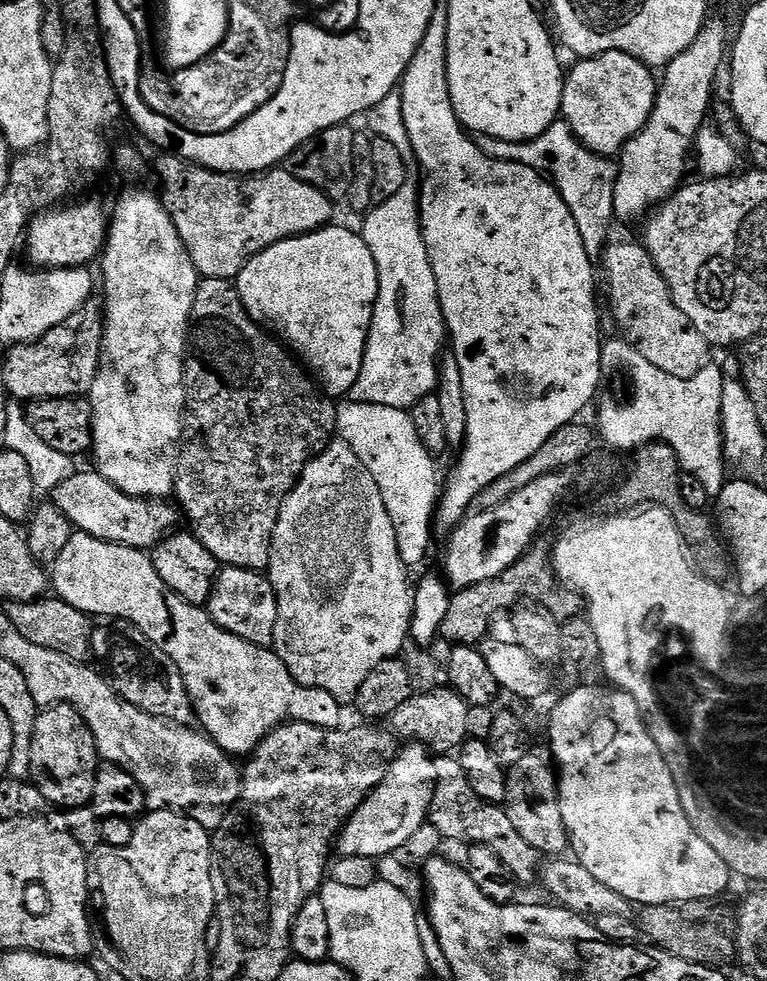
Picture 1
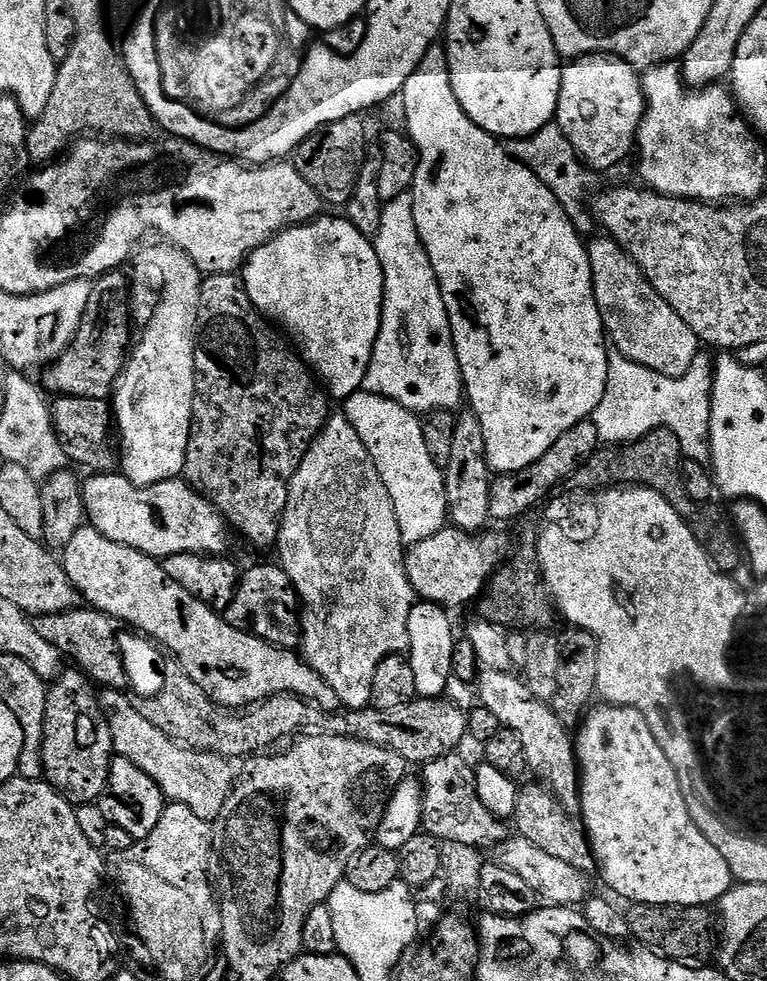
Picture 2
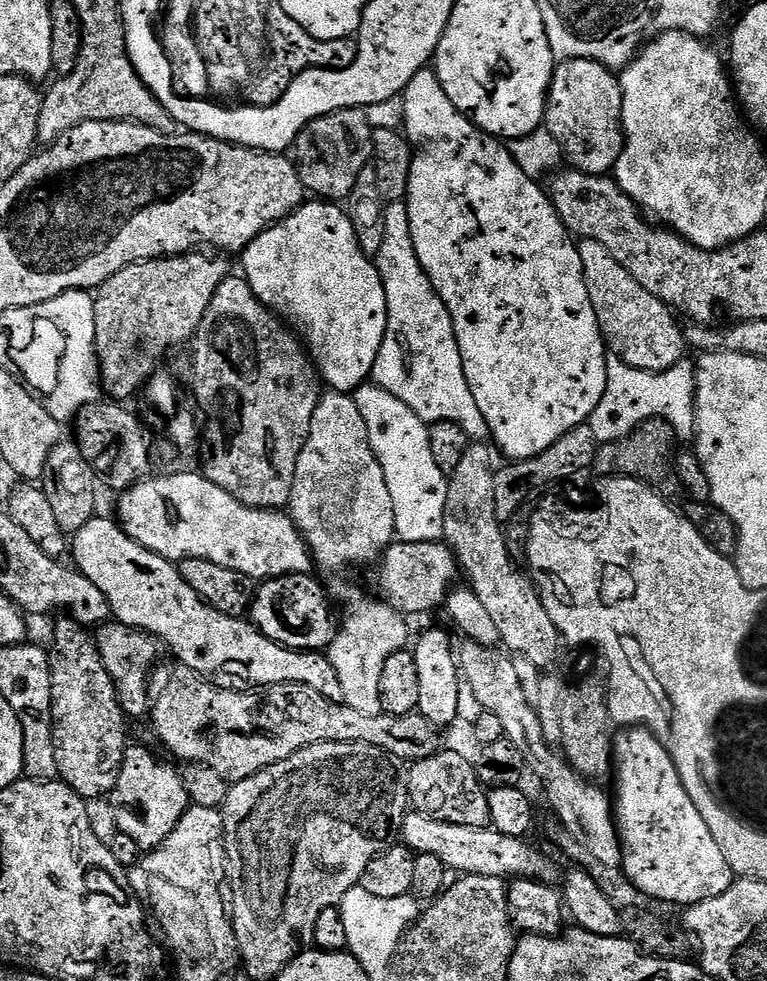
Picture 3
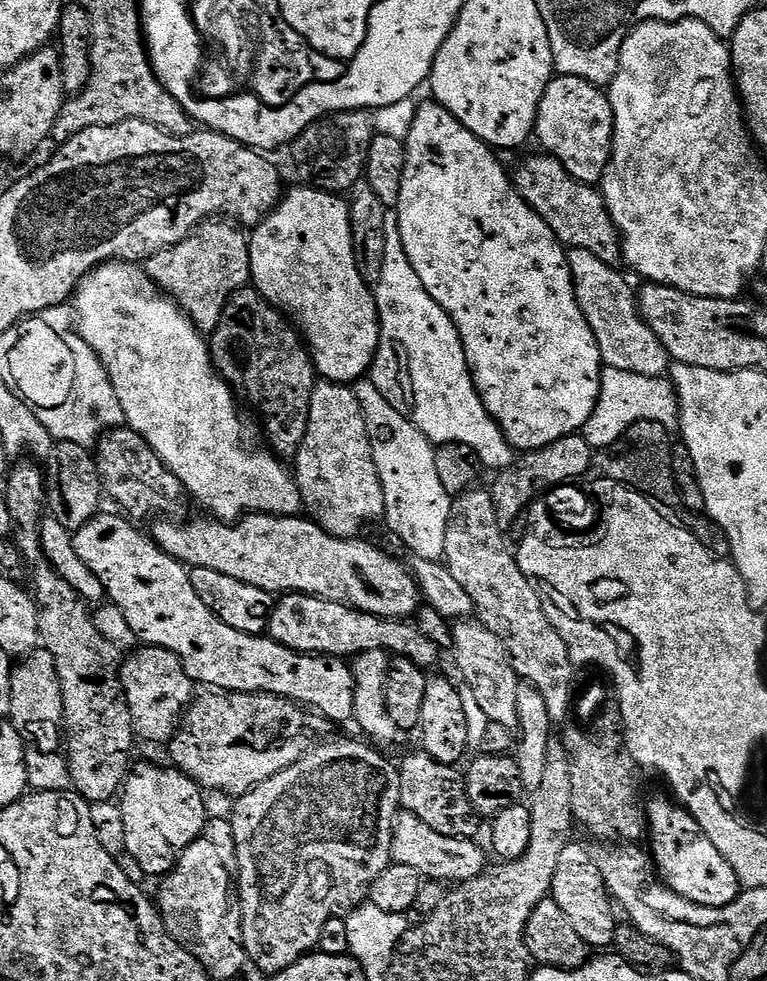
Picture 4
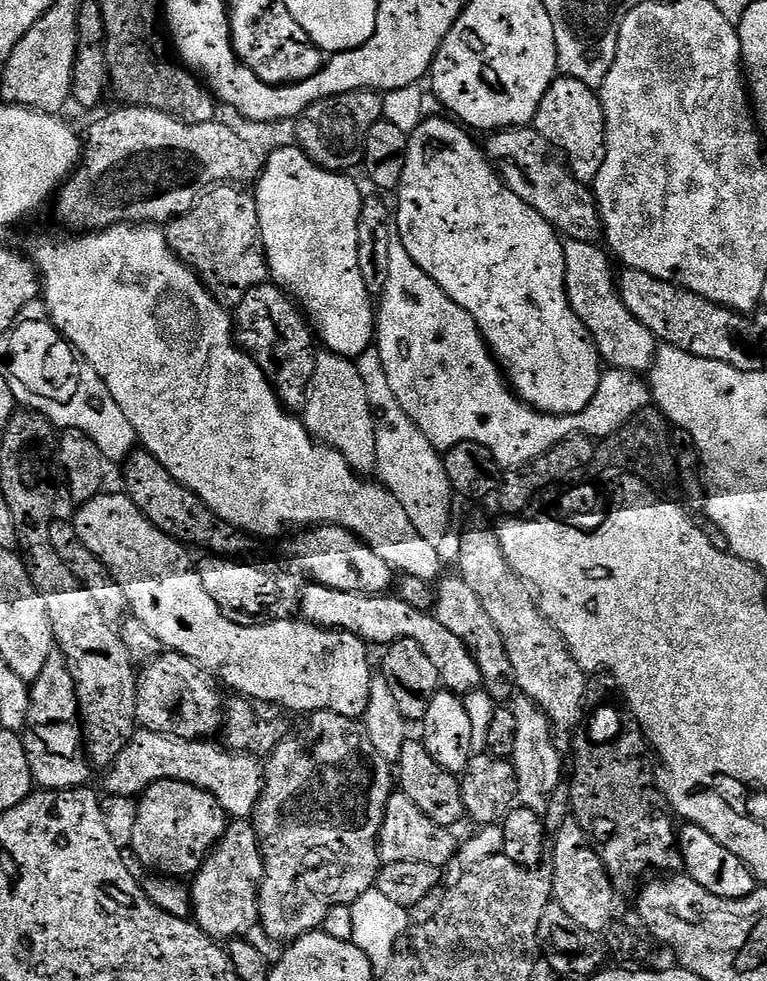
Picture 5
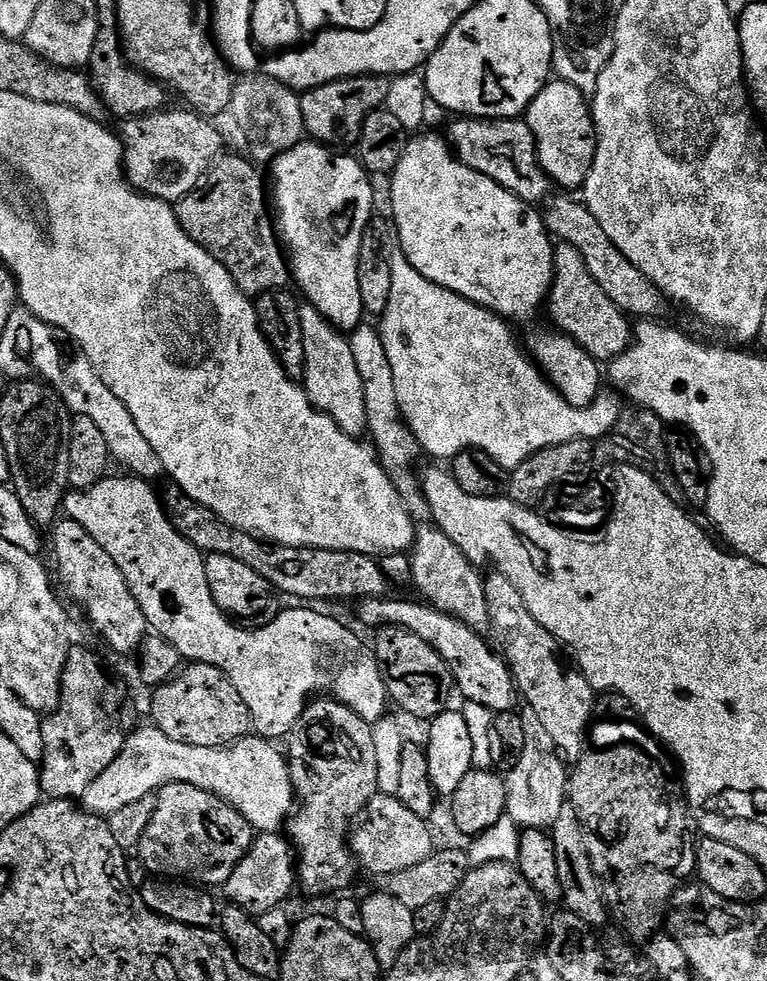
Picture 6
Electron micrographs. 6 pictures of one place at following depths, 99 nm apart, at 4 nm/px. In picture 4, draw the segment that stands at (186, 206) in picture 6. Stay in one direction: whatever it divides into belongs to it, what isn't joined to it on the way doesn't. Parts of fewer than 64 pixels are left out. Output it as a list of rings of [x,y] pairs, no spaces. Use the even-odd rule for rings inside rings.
[[[208,218],[196,225],[183,240],[160,249],[151,257],[150,275],[195,321],[197,328],[210,334],[240,280],[249,275],[250,240],[243,227],[235,228],[224,218]]]

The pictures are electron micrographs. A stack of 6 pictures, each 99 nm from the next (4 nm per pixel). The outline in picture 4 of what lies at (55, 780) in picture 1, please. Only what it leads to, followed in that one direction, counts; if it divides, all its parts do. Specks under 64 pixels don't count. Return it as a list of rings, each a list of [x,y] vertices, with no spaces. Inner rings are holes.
[[[20,460],[11,465],[8,470],[6,479],[3,481],[4,492],[2,492],[2,498],[6,502],[8,507],[8,513],[12,519],[11,535],[14,537],[14,543],[17,549],[20,551],[20,559],[25,565],[29,564],[32,567],[32,588],[34,593],[34,599],[36,602],[36,615],[38,617],[38,640],[47,652],[54,658],[54,666],[58,666],[58,678],[60,679],[60,685],[62,686],[62,702],[64,703],[64,719],[62,721],[62,732],[68,735],[68,742],[66,741],[66,757],[68,762],[68,775],[71,783],[75,785],[81,796],[89,802],[95,802],[97,800],[111,800],[117,795],[118,789],[124,783],[124,777],[128,775],[130,771],[130,759],[128,755],[132,752],[132,736],[134,737],[134,725],[132,723],[132,715],[130,714],[130,706],[126,702],[126,694],[124,693],[124,687],[120,681],[120,666],[122,663],[121,657],[116,657],[118,652],[117,645],[111,644],[108,639],[102,634],[100,627],[96,625],[93,613],[88,613],[89,605],[86,603],[84,597],[80,596],[74,590],[74,586],[70,586],[70,582],[66,582],[66,578],[62,578],[58,574],[58,570],[52,563],[44,557],[44,551],[42,550],[42,538],[40,537],[40,522],[46,515],[46,472],[43,467],[40,468],[32,460]]]

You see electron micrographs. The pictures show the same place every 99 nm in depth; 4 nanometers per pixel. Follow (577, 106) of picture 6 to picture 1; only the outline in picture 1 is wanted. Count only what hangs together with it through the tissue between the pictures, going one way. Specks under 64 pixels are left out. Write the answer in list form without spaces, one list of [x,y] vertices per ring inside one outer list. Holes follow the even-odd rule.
[[[603,52],[601,56],[581,59],[567,73],[564,81],[564,97],[560,103],[562,116],[567,121],[577,140],[590,152],[605,158],[612,158],[624,145],[647,124],[656,106],[658,80],[653,69],[625,52]]]

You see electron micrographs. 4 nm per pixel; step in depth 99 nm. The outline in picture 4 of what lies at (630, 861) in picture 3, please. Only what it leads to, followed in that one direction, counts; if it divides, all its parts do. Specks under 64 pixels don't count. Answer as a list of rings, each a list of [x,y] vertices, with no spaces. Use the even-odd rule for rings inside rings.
[[[656,796],[646,804],[646,836],[652,839],[650,853],[654,859],[659,873],[667,880],[679,895],[695,901],[698,904],[721,905],[735,900],[742,891],[742,885],[738,874],[734,872],[734,866],[722,856],[717,846],[714,846],[710,838],[703,832],[692,813],[683,804],[675,799],[667,800],[664,796]]]

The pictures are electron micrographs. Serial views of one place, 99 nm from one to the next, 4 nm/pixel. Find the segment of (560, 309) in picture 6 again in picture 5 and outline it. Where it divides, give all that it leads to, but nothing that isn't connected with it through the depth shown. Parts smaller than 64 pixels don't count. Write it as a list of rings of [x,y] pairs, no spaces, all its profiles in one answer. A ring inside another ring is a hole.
[[[564,240],[566,290],[570,306],[574,314],[578,314],[578,318],[588,327],[588,333],[591,334],[596,349],[600,351],[601,361],[608,368],[624,370],[629,365],[637,364],[632,366],[647,369],[650,357],[658,347],[658,341],[620,301],[618,284],[614,279],[614,272],[612,276],[611,266],[608,265],[609,253],[603,247],[602,249],[596,247],[600,246],[591,240]]]

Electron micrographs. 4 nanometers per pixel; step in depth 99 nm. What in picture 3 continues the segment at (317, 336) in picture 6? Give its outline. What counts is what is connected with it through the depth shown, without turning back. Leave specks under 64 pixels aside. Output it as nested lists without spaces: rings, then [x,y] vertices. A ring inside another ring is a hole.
[[[328,390],[320,397],[308,441],[298,458],[290,515],[308,543],[313,561],[328,572],[340,572],[351,564],[379,561],[397,539],[394,502],[390,498],[390,486],[386,486],[386,474],[370,446],[366,418],[362,418],[362,410],[358,410],[355,399],[347,392]]]

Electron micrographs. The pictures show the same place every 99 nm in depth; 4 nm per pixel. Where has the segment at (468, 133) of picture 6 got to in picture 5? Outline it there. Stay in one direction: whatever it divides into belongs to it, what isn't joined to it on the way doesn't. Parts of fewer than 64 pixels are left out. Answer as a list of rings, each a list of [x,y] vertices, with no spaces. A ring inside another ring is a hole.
[[[532,126],[505,128],[491,133],[487,140],[486,155],[506,187],[518,194],[526,206],[538,210],[538,214],[542,214],[542,218],[546,218],[546,222],[550,222],[557,233],[569,240],[596,242],[601,239],[602,225],[593,189],[572,177],[541,132]]]

